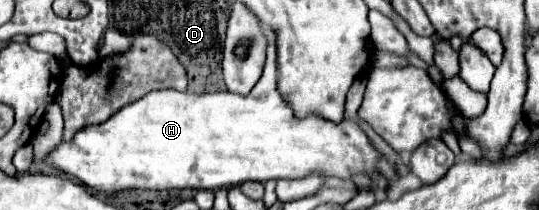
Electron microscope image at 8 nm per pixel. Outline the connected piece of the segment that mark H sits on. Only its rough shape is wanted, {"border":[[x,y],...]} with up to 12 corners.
{"border":[[150,91],[42,163],[104,193],[378,173],[356,121]]}

